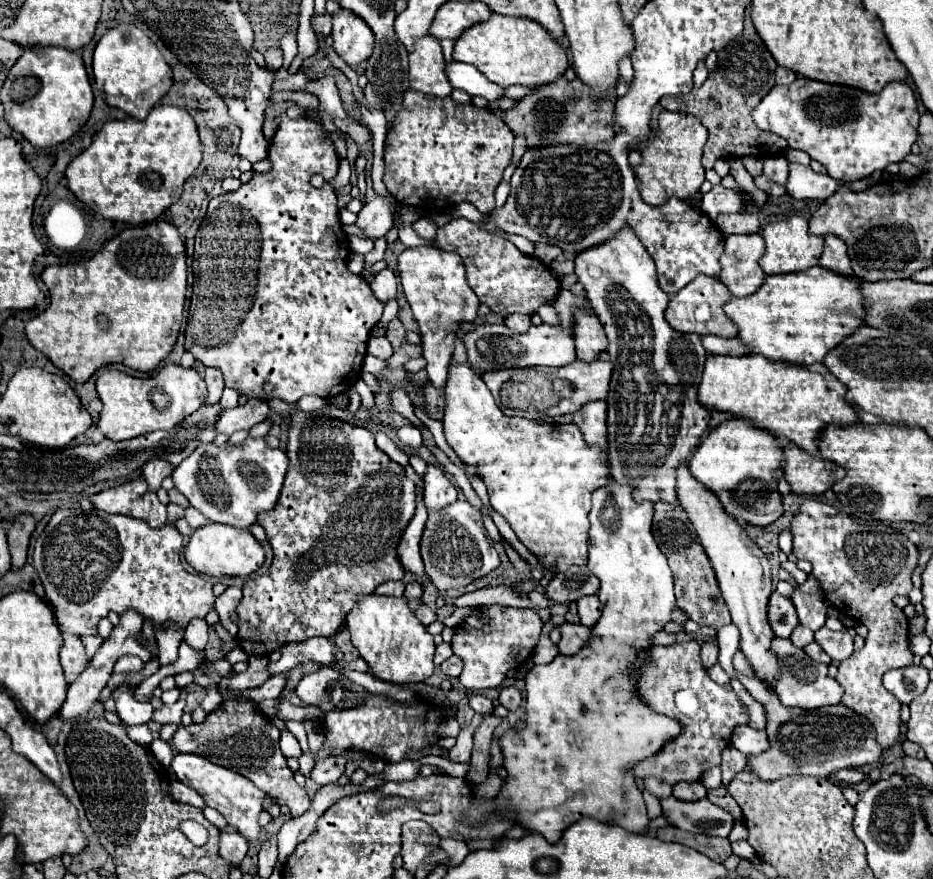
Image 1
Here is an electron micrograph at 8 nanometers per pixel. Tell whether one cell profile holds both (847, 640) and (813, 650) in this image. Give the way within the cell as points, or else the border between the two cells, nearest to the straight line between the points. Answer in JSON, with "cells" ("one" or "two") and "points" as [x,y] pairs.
{"cells":"two","points":[[814,640],[819,643],[821,649],[832,660]]}

